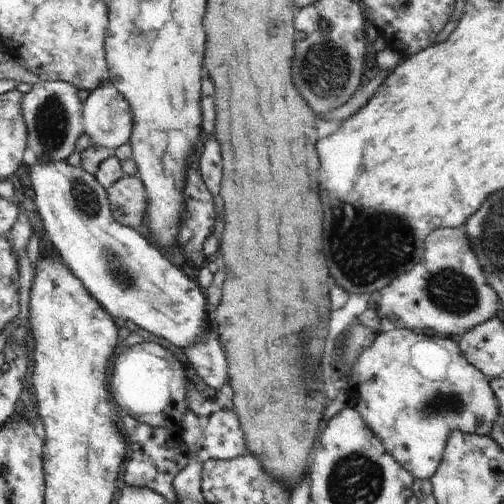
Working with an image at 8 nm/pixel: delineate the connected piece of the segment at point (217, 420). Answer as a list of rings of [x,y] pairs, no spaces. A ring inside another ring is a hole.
[[[216,408],[215,412],[203,421],[203,430],[201,444],[206,458],[228,460],[248,454],[234,412]]]

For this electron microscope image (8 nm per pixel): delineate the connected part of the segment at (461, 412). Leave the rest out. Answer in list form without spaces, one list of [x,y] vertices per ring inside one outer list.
[[[388,328],[384,334],[377,335],[370,348],[360,353],[352,366],[348,383],[349,406],[356,408],[372,434],[382,442],[384,450],[414,479],[429,480],[436,474],[452,430],[490,437],[492,422],[498,416],[498,402],[489,380],[462,356],[451,337],[426,338],[426,333]]]

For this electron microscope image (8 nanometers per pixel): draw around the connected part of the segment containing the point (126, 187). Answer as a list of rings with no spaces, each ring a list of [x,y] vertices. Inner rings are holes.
[[[123,175],[105,192],[114,220],[126,227],[138,228],[146,204],[145,191],[138,176]]]

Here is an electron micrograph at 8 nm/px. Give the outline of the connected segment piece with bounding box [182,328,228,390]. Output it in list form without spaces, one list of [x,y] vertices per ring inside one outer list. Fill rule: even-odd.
[[[209,328],[206,330],[206,338],[202,342],[182,349],[208,388],[220,390],[224,384],[228,384],[226,358],[224,358],[224,352],[216,340],[216,332],[210,332]]]

